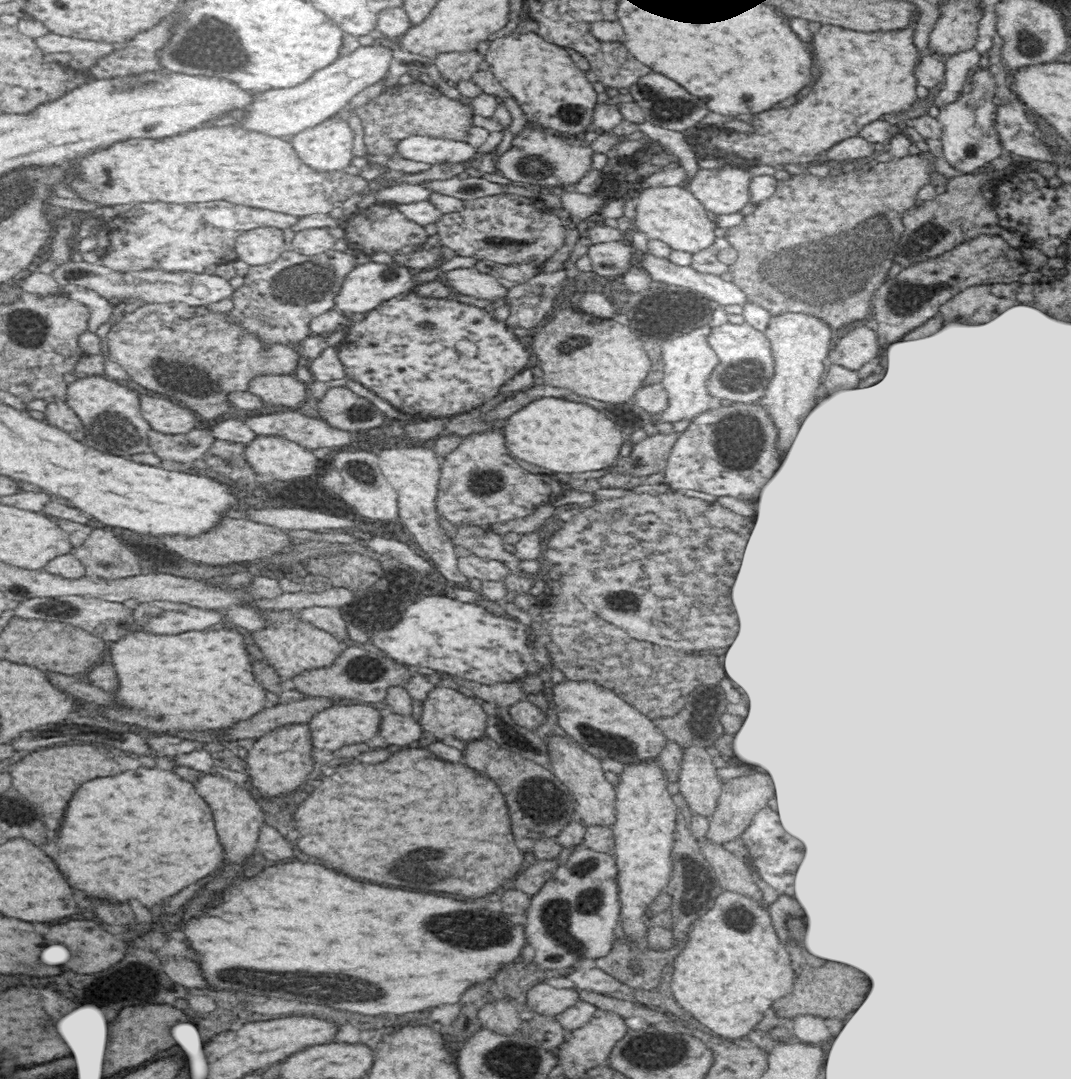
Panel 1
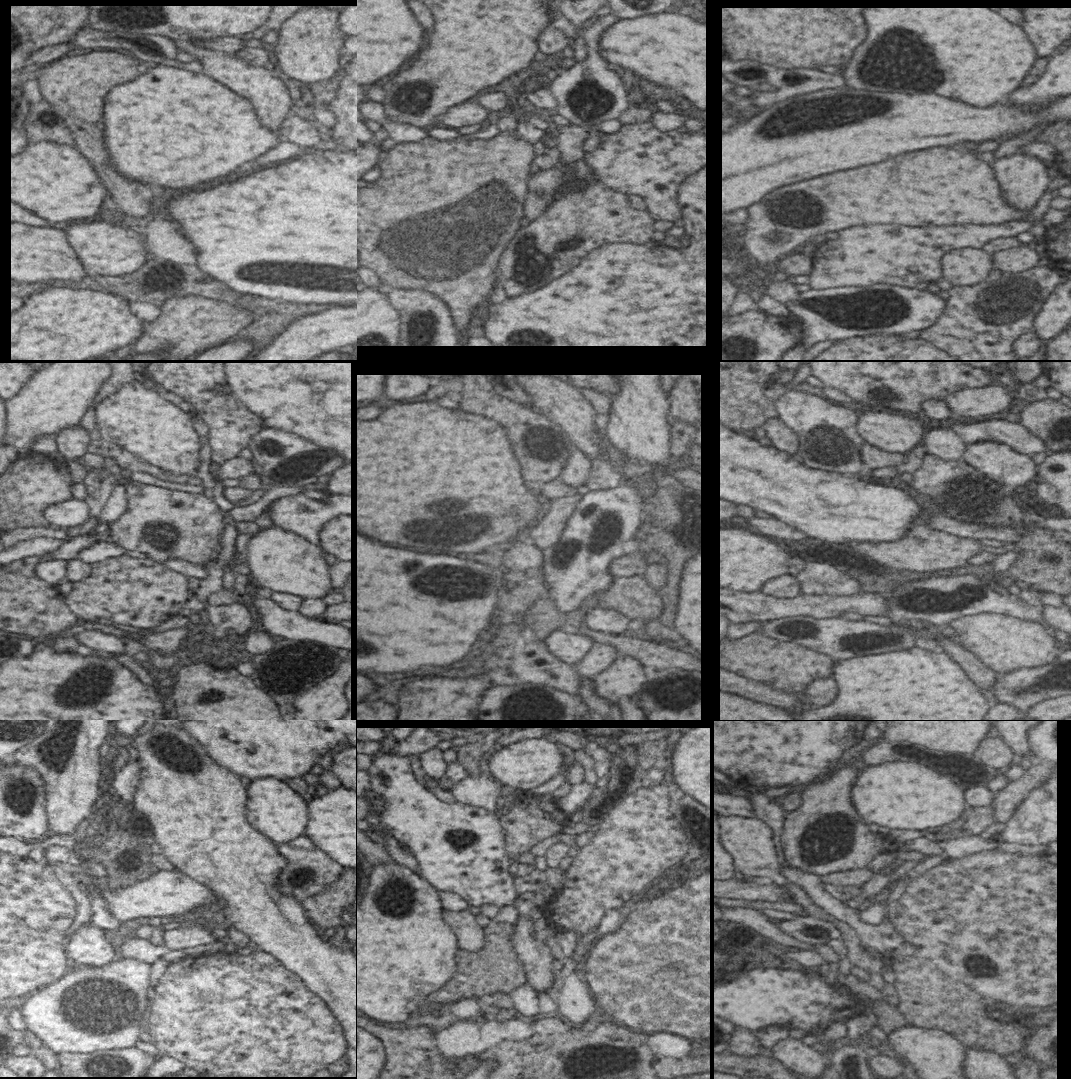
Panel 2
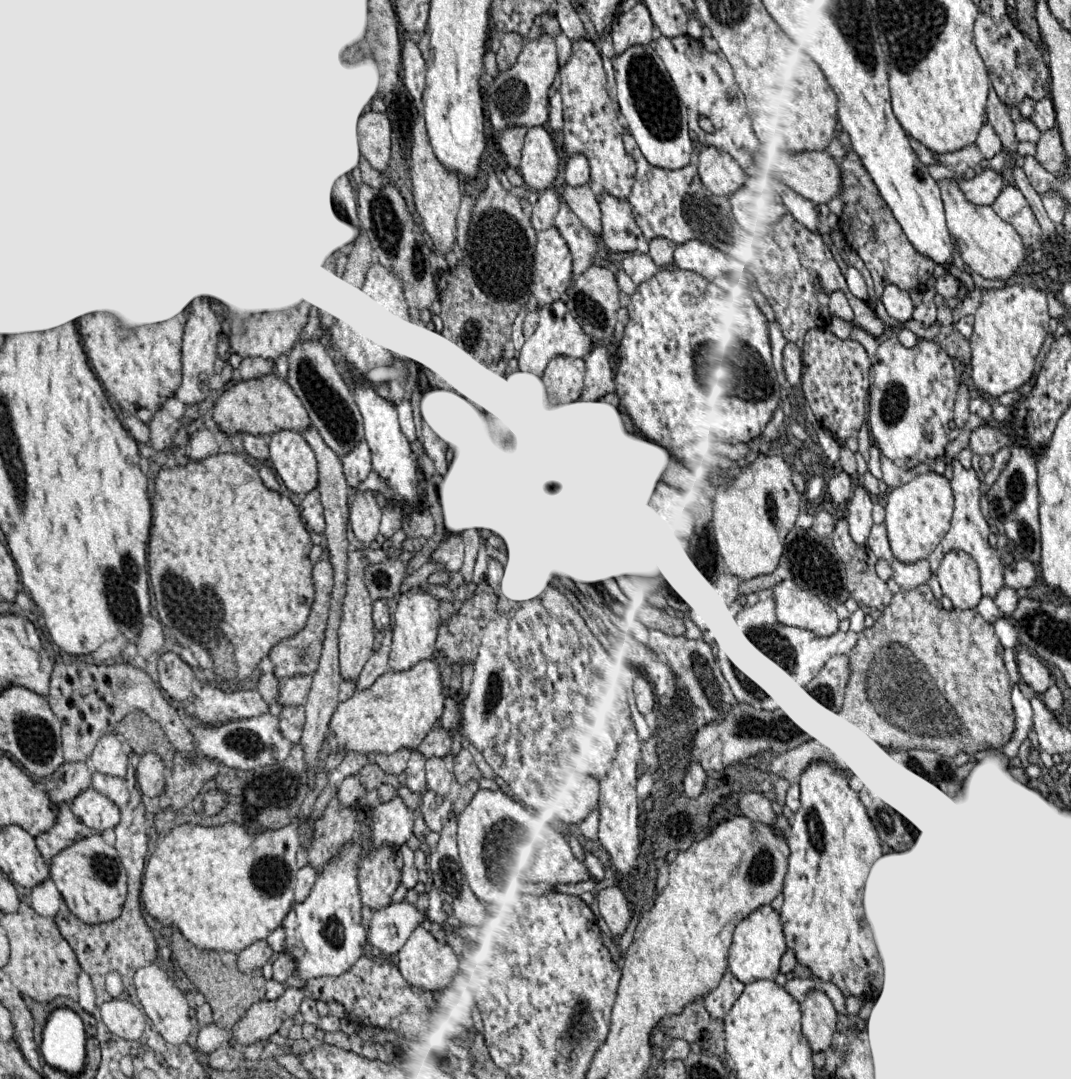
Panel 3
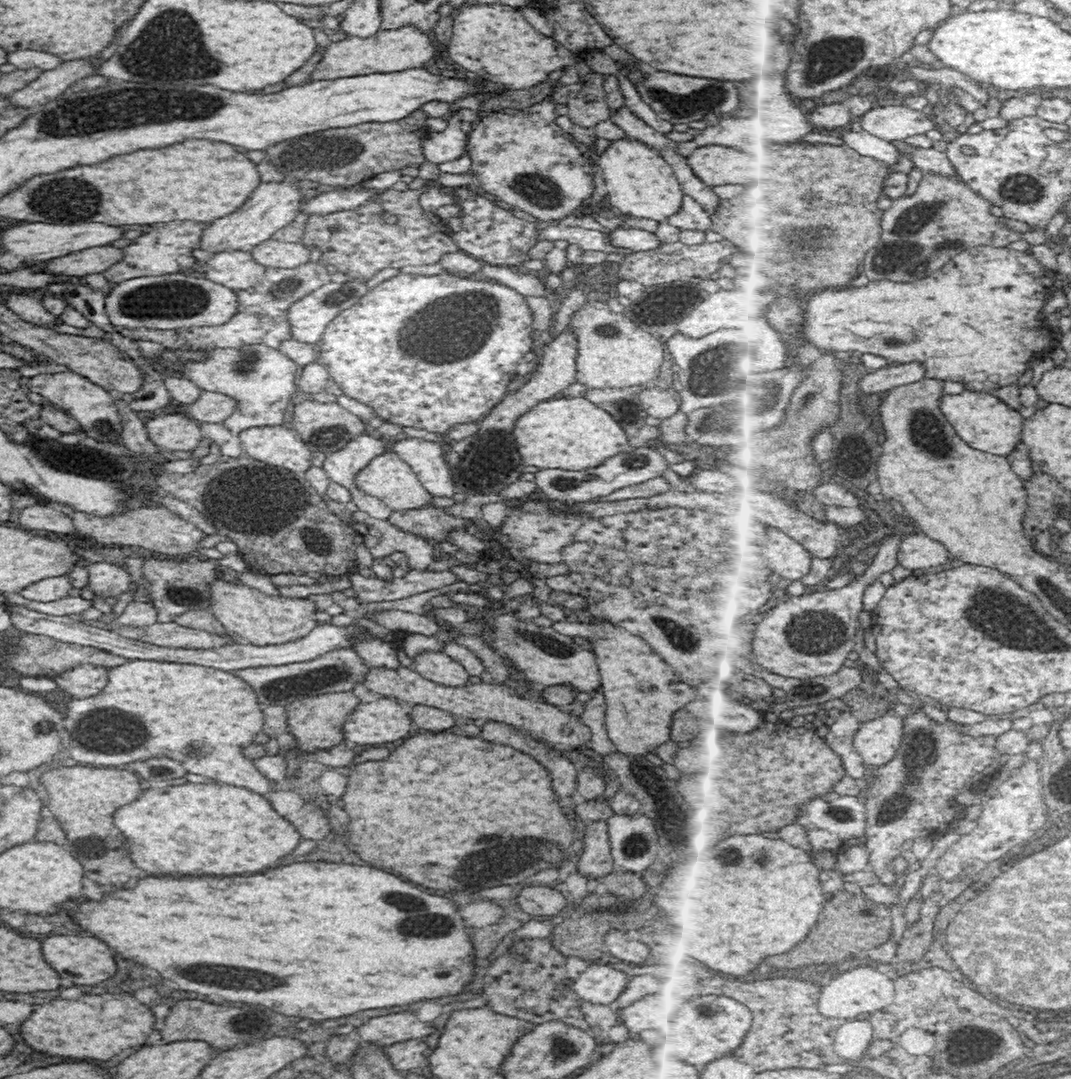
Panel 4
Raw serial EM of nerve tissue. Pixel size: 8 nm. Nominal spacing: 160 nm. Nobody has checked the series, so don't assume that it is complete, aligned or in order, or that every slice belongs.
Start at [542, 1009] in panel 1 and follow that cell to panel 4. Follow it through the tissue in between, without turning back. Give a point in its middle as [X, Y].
[598, 984]

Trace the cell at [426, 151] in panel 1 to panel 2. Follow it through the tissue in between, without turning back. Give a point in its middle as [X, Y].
[73, 513]

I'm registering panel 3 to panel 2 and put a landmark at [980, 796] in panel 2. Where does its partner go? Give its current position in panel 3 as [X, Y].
[659, 605]

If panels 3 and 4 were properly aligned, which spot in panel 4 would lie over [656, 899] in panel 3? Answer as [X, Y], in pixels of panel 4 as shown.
[913, 519]

